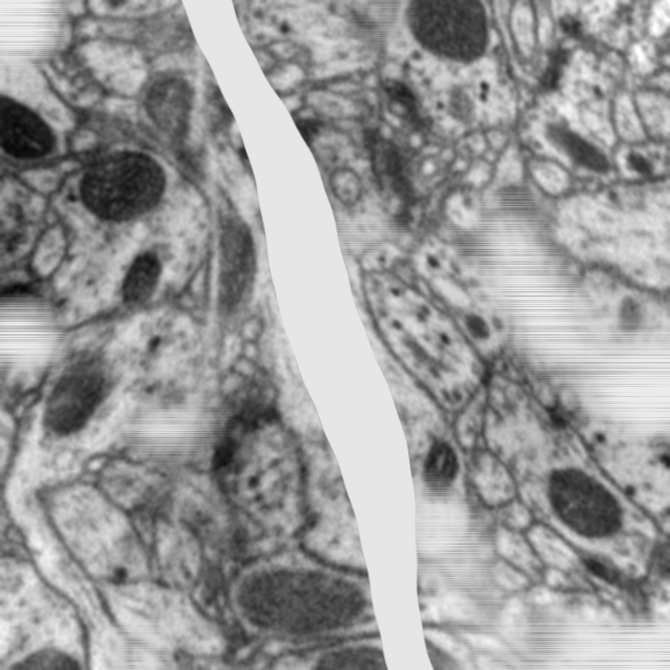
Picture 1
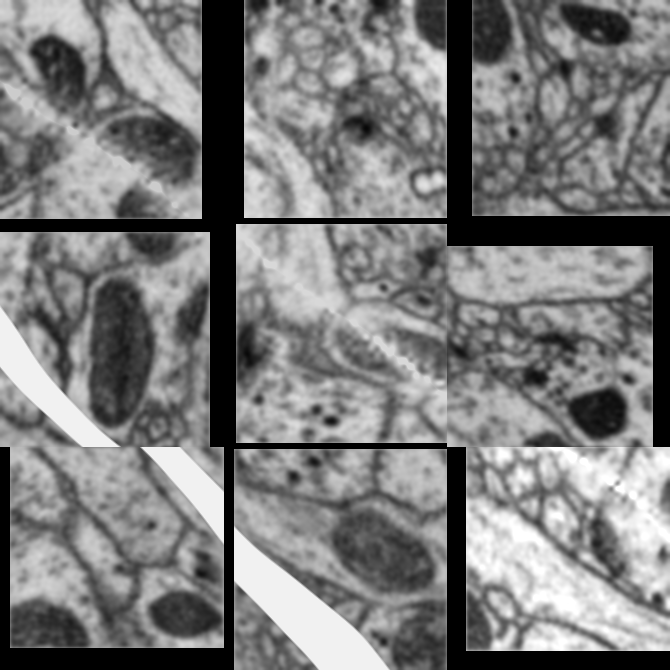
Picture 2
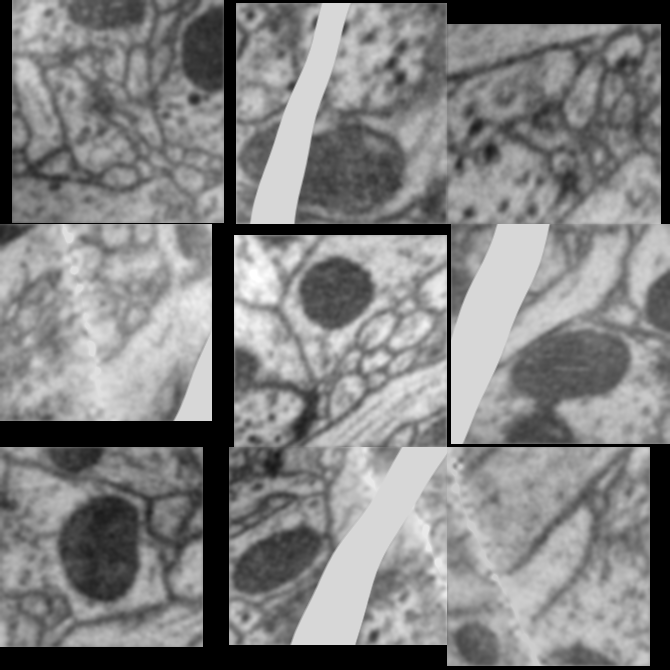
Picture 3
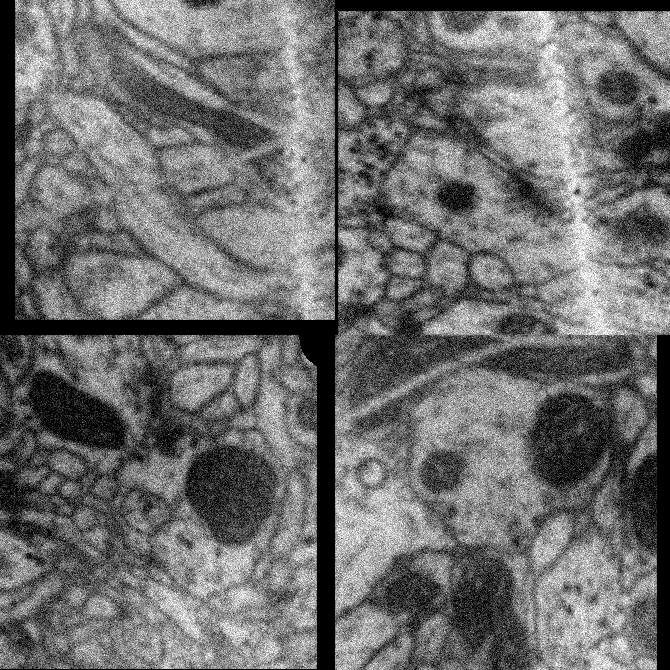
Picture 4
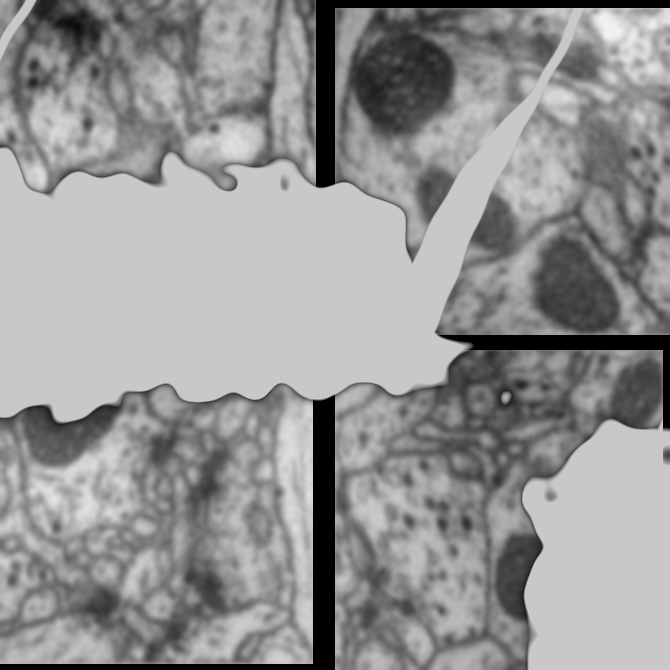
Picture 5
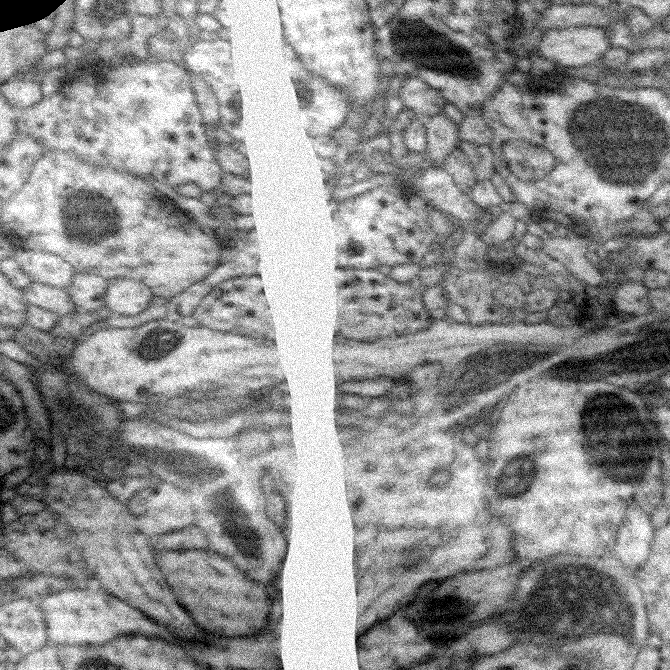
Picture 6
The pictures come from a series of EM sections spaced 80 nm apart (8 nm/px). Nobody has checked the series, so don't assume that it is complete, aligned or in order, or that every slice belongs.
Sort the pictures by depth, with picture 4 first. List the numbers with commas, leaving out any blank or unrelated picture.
4, 6, 1, 5, 3, 2

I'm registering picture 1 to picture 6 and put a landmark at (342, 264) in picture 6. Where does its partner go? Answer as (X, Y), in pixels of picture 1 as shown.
(468, 341)

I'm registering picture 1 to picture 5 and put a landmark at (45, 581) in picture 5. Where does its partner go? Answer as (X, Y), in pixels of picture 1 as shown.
(534, 155)

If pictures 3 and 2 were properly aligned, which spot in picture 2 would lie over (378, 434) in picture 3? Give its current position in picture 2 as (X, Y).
(528, 592)

